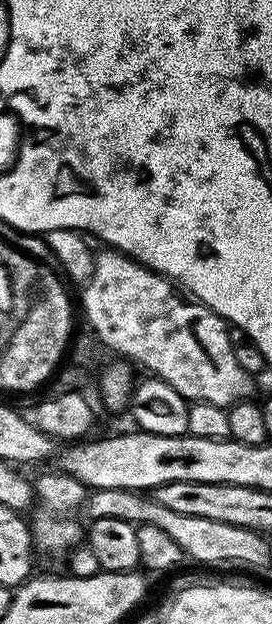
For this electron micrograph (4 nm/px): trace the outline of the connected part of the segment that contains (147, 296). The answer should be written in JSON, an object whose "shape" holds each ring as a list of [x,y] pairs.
{"shape":[[[103,248],[103,251],[95,254],[95,270],[82,290],[83,310],[87,313],[85,322],[95,329],[96,339],[102,345],[104,342],[109,349],[124,354],[124,359],[132,363],[140,362],[147,372],[170,384],[188,403],[204,402],[230,408],[239,402],[248,401],[254,395],[251,393],[255,390],[256,379],[249,372],[245,372],[241,364],[237,364],[237,356],[233,356],[231,347],[228,323],[203,303],[184,297],[171,279],[147,269],[134,258],[128,258],[117,250]]]}

